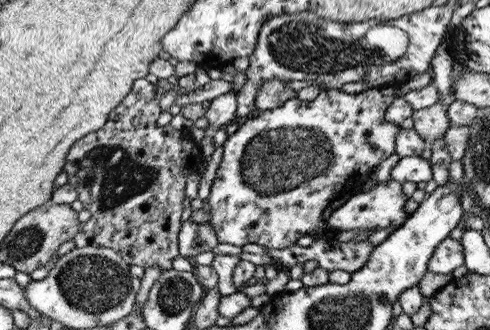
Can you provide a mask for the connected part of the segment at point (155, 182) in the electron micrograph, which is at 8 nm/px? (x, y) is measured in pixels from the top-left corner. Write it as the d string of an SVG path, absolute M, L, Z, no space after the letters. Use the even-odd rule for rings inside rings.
M140 79L135 81L133 89L129 92L128 96L123 100L121 106L119 106L110 116L105 126L97 132L91 132L86 134L81 140L77 140L69 154L67 154L67 162L63 167L63 171L67 172L68 183L72 184L76 188L78 199L83 202L85 210L91 213L91 218L88 222L83 222L80 228L80 233L75 235L73 240L77 248L83 248L86 246L94 247L109 247L114 251L117 251L125 262L129 265L137 265L143 269L150 266L158 266L162 270L169 270L172 268L172 260L179 256L178 251L178 233L180 232L181 220L180 217L183 212L183 199L186 197L185 185L187 176L192 172L198 171L198 169L205 164L205 159L202 156L202 151L197 142L191 140L187 130L176 130L168 126L157 126L157 120L162 113L159 107L159 102L164 96L163 90L158 84L150 84L146 79Z

